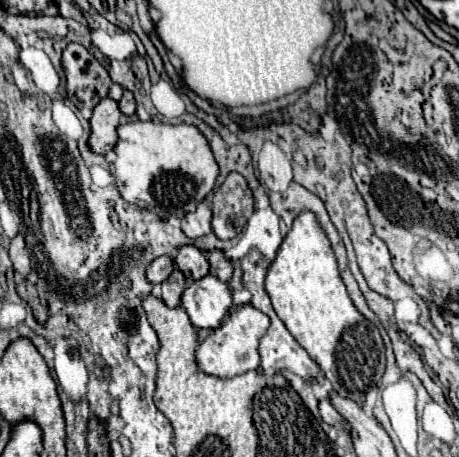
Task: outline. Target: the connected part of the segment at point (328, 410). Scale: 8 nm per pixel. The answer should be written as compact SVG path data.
M321 400L321 402L319 402L319 412L321 412L321 418L323 418L327 424L331 424L331 426L335 426L335 428L349 430L347 420L335 410L335 406L333 406L329 400Z

